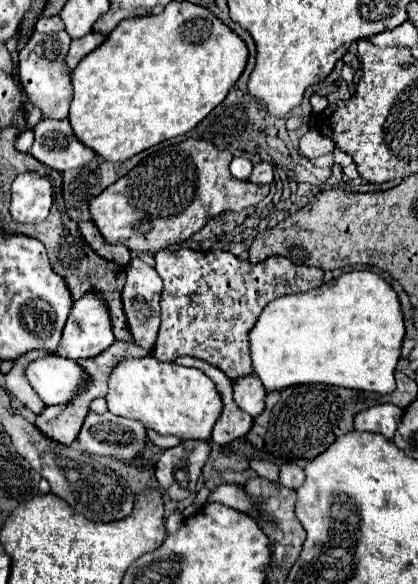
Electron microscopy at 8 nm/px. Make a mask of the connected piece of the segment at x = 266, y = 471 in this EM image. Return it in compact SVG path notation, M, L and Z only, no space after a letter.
M249 458L249 468L255 470L261 478L277 482L277 476L279 476L279 466L277 464L273 464L269 460L263 460L263 458Z

